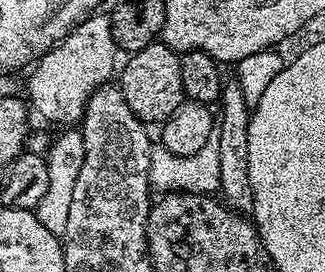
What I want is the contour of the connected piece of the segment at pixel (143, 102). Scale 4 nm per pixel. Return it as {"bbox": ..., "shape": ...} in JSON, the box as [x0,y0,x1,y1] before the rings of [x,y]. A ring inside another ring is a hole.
{"bbox":[118,41,185,125],"shape":[[[157,41],[145,49],[133,52],[127,59],[129,60],[125,65],[123,62],[118,73],[118,86],[123,93],[123,99],[144,124],[162,125],[178,109],[178,105],[185,102],[182,77],[179,76],[180,55],[163,41]]]}

